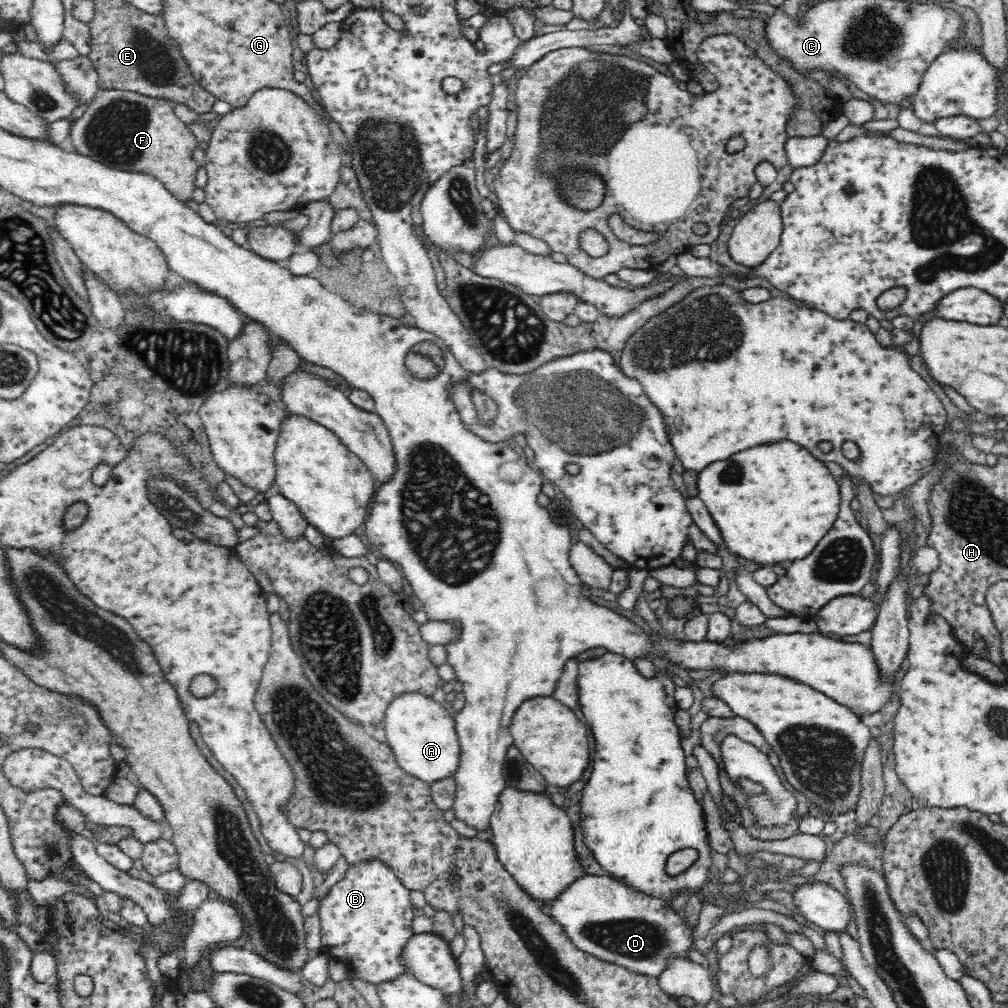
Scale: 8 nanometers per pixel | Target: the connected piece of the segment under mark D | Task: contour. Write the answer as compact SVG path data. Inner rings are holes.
M584 873L575 878L552 902L536 900L580 950L612 964L658 978L672 955L688 954L693 927L679 913L647 894L628 888L608 875Z

